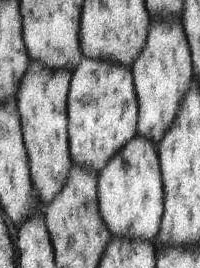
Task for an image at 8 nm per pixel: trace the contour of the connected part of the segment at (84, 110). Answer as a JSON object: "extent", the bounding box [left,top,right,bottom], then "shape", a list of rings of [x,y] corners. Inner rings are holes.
{"extent":[69,58,139,173],"shape":[[[83,58],[73,72],[69,92],[69,141],[74,165],[87,167],[98,173],[111,162],[134,137],[138,134],[139,102],[133,69],[118,65],[113,61]]]}

